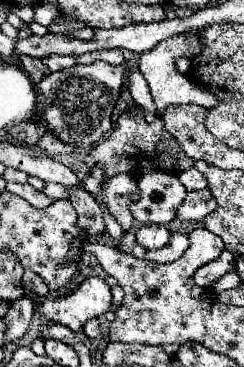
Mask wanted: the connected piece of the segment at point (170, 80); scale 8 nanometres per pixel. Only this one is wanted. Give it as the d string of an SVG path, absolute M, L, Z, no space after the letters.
M176 34L174 38L168 38L166 42L160 42L158 46L154 46L152 50L146 50L146 52L140 54L138 68L140 68L140 72L144 74L144 78L146 78L148 86L150 86L150 92L154 96L158 114L162 114L172 104L200 104L200 106L206 106L206 108L218 106L218 96L216 94L200 88L198 84L190 82L186 76L182 76L182 74L176 72L174 62L178 58L186 57L192 60L200 52L202 52L200 34Z

